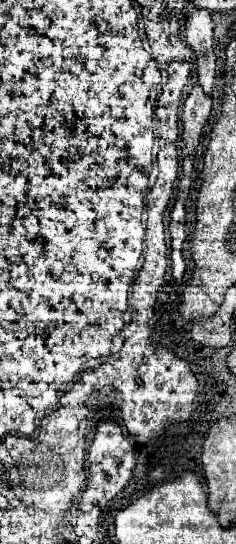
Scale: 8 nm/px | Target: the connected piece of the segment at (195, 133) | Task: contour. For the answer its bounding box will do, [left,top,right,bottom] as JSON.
[182,87,212,139]

